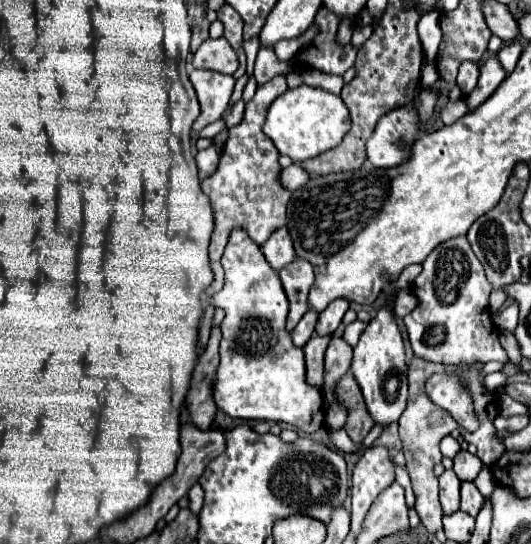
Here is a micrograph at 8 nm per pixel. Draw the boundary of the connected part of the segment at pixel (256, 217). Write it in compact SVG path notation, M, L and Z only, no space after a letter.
M278 75L270 79L266 85L258 87L254 99L246 103L244 119L236 127L228 129L228 141L220 155L218 169L202 181L202 191L210 197L214 209L210 261L220 261L228 237L234 229L244 229L254 243L262 245L278 227L286 225L286 205L292 193L284 189L280 183L280 173L282 173L282 167L278 163L280 151L274 147L270 139L266 139L262 131L268 107L286 89L288 89L286 75Z

